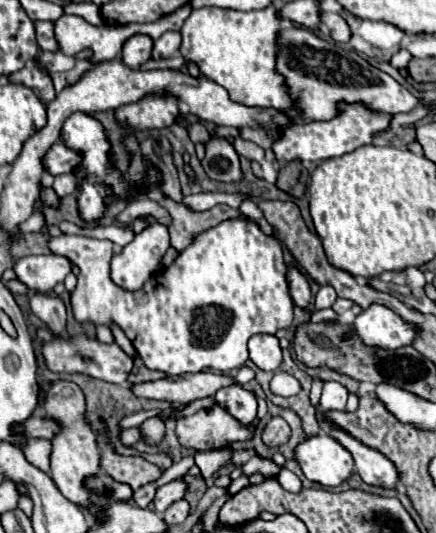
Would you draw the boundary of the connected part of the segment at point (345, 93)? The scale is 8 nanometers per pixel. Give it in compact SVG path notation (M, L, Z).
M282 29L276 57L280 73L288 79L288 87L292 87L292 95L300 99L304 119L332 119L340 101L362 101L374 111L388 111L392 115L408 113L420 105L418 97L388 73L372 67L354 49L340 49L338 43L328 43L308 29Z

